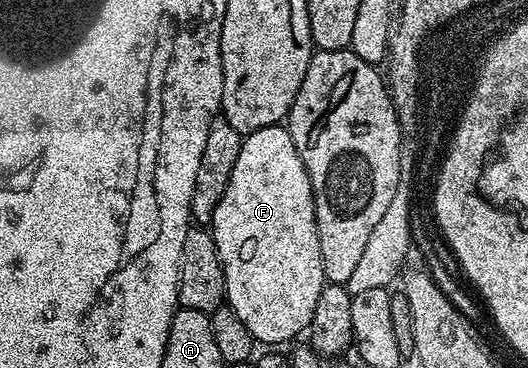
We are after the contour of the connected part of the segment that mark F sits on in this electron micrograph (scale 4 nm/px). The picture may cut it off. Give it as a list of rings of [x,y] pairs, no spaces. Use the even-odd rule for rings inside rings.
[[[282,124],[264,126],[255,132],[245,133],[240,146],[240,158],[232,166],[232,178],[214,211],[212,231],[218,257],[224,270],[226,304],[248,326],[251,336],[259,345],[278,346],[310,327],[310,319],[316,310],[316,298],[320,298],[326,284],[326,275],[320,262],[320,238],[316,230],[314,191],[300,154],[296,154],[296,142],[292,142],[289,127]]]

